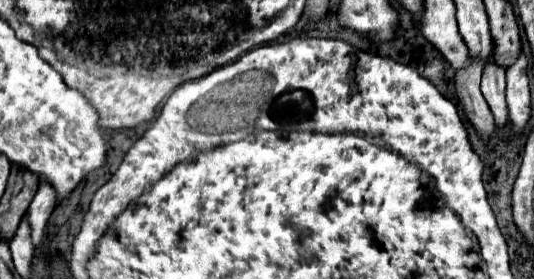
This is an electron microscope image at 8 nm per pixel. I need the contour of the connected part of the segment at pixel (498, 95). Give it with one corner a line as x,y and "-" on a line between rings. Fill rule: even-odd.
492,53
492,59
488,59
488,63
484,65
484,71
482,71
482,95
494,113
496,125
504,125
508,121
508,107
506,107
506,99
504,99
504,89
506,89
504,69
496,67
494,53

